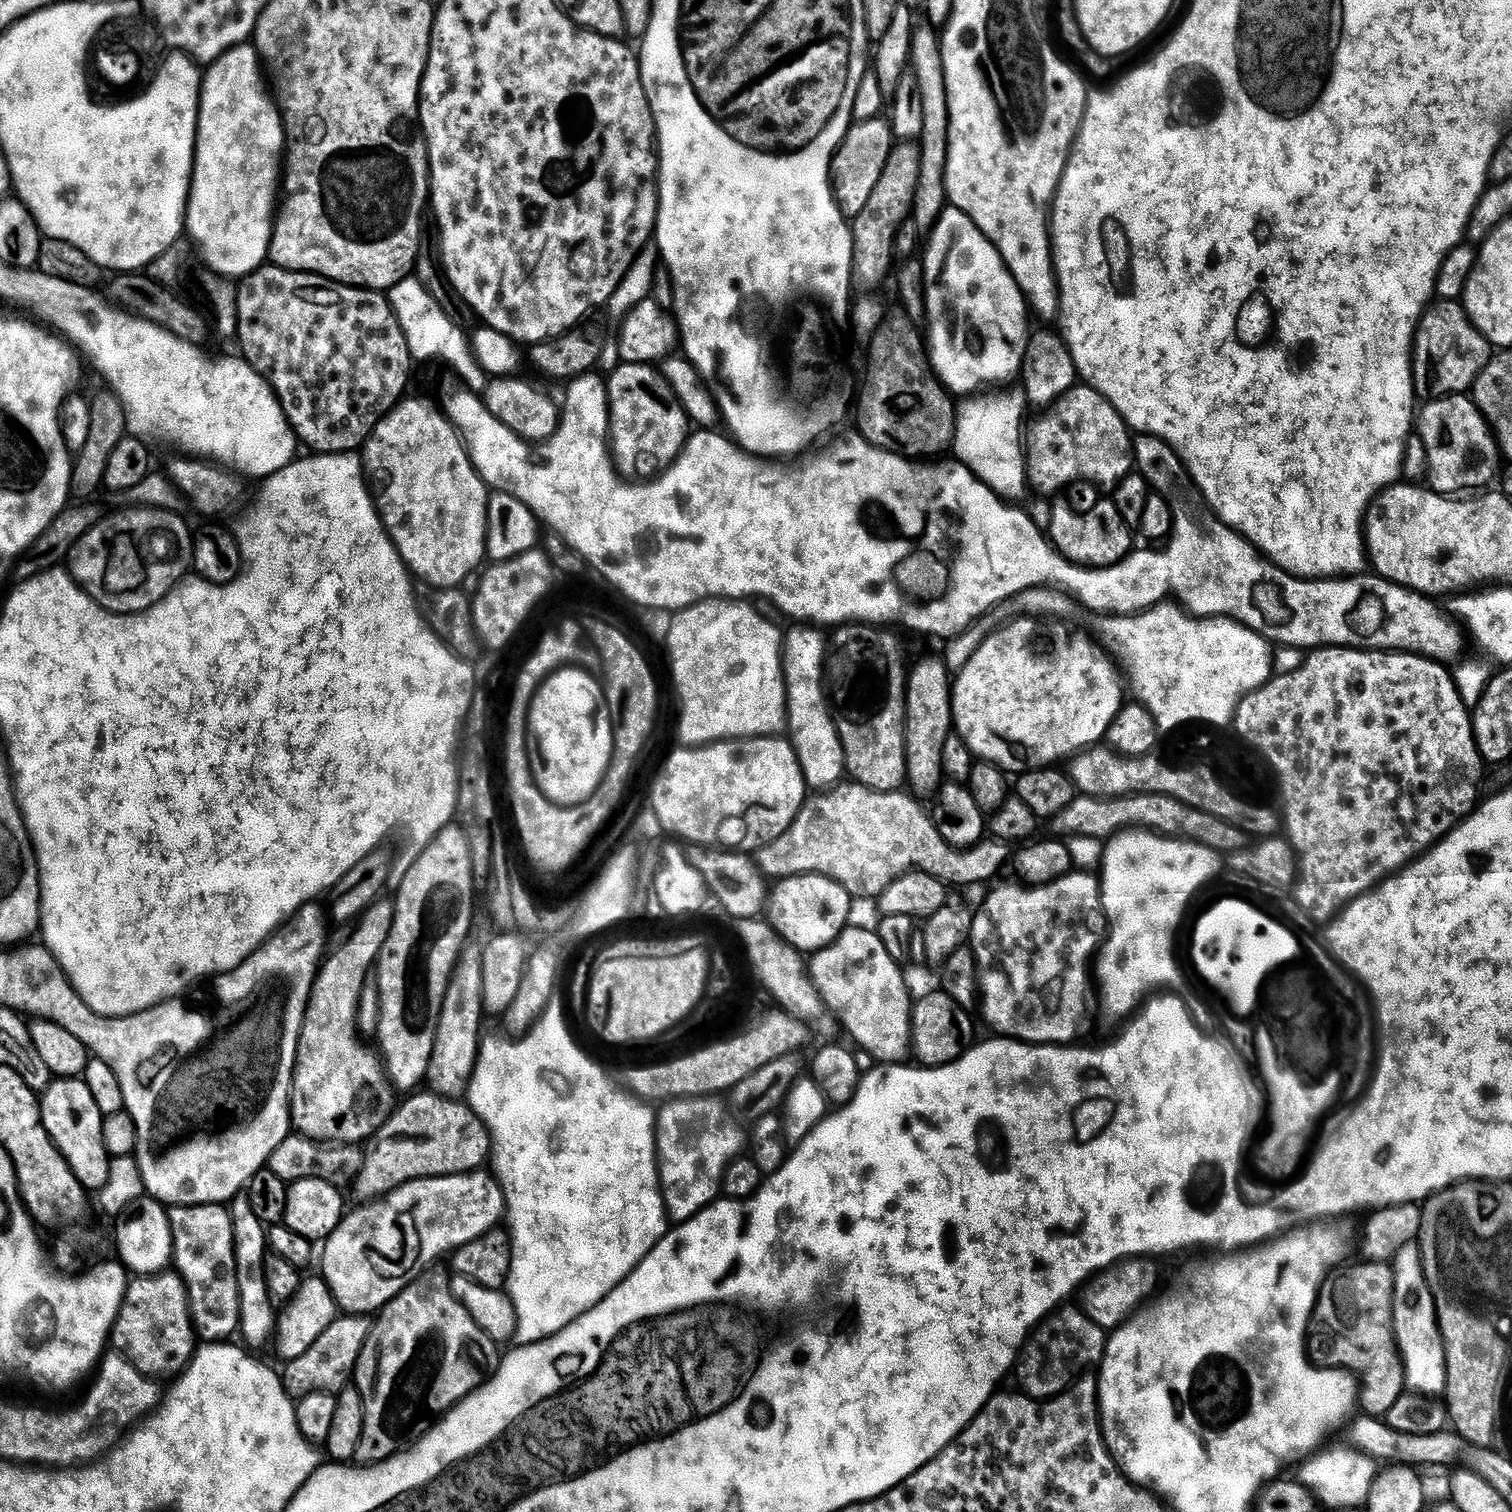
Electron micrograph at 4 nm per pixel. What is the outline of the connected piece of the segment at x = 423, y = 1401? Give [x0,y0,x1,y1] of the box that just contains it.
[354,1266,498,1465]

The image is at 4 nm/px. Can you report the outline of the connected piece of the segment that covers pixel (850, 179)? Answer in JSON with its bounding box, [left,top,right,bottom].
[830,119,893,218]

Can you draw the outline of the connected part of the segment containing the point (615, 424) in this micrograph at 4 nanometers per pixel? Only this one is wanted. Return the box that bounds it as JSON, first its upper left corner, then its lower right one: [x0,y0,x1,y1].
[606,362,690,478]

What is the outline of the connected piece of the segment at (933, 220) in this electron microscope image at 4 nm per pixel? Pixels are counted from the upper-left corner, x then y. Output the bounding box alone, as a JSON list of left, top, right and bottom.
[910,26,950,234]

